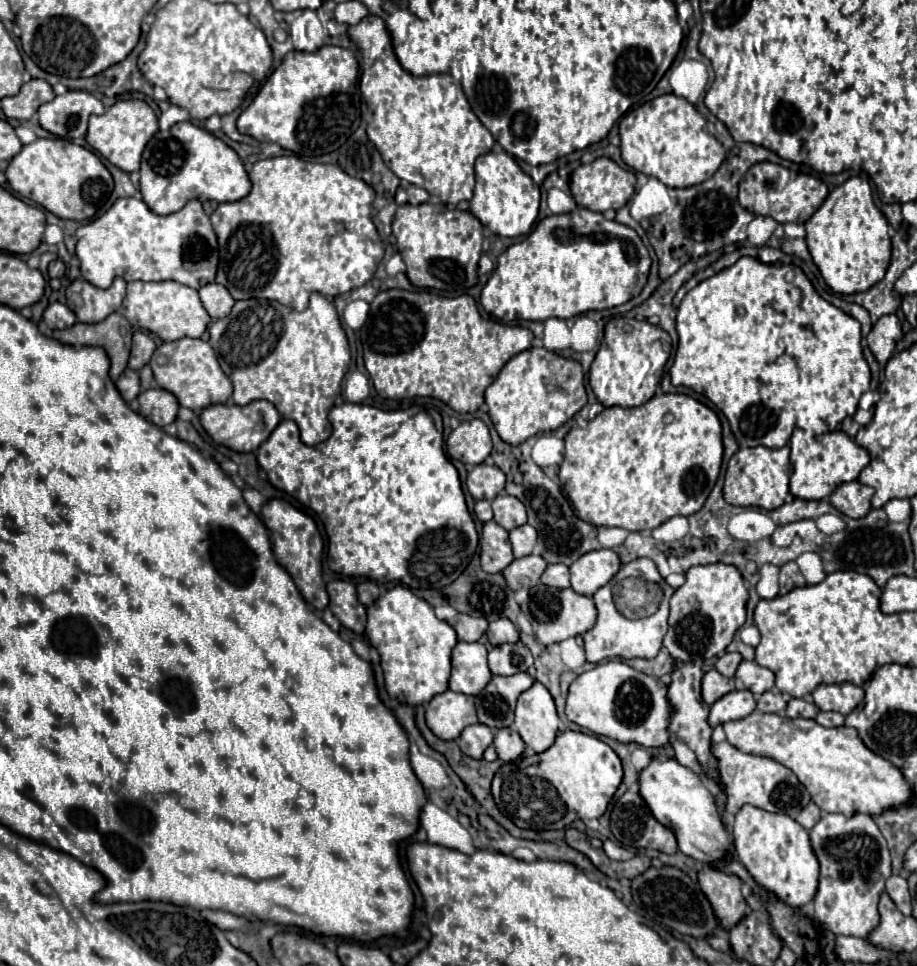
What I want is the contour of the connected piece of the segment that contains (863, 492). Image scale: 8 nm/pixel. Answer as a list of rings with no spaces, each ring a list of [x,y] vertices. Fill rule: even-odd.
[[[852,480],[852,482],[840,484],[830,494],[830,502],[838,512],[842,512],[850,518],[862,518],[872,508],[870,506],[872,496],[874,496],[874,490],[870,486],[864,486],[858,480]]]

